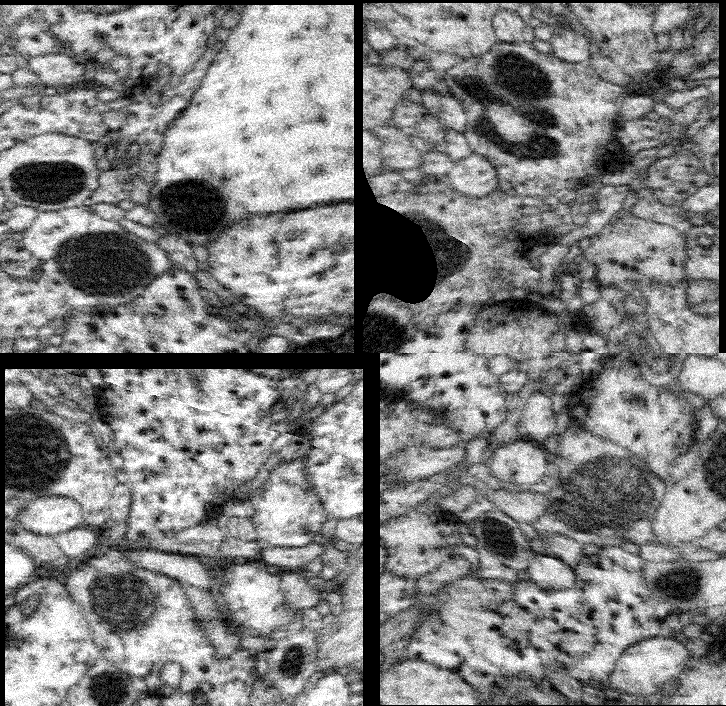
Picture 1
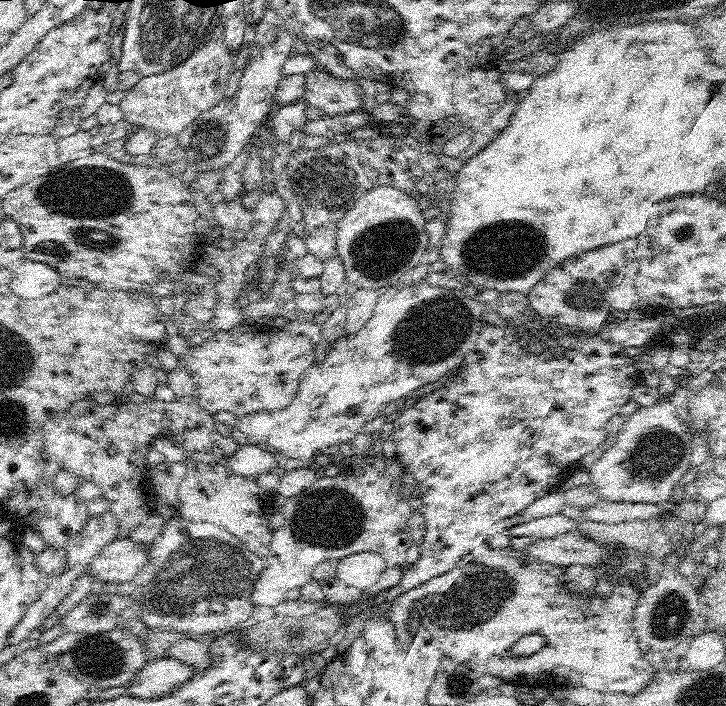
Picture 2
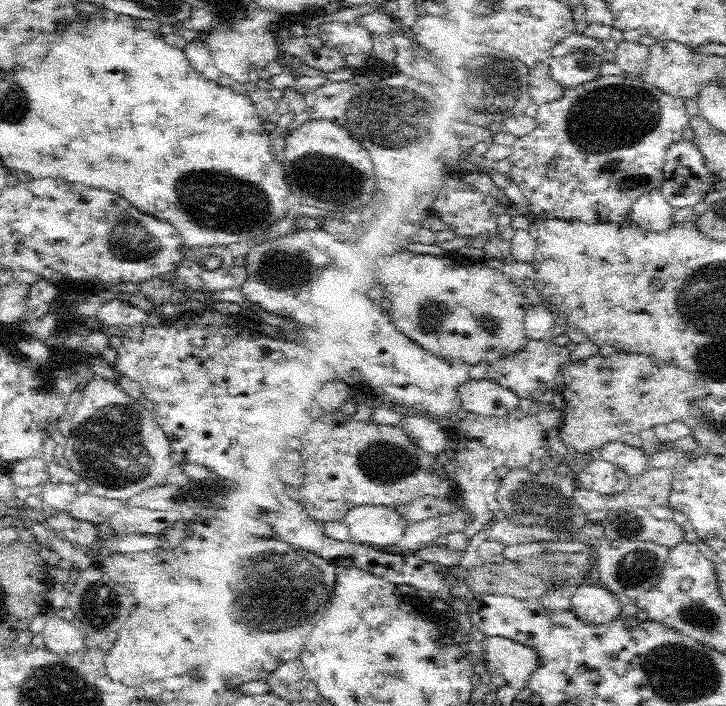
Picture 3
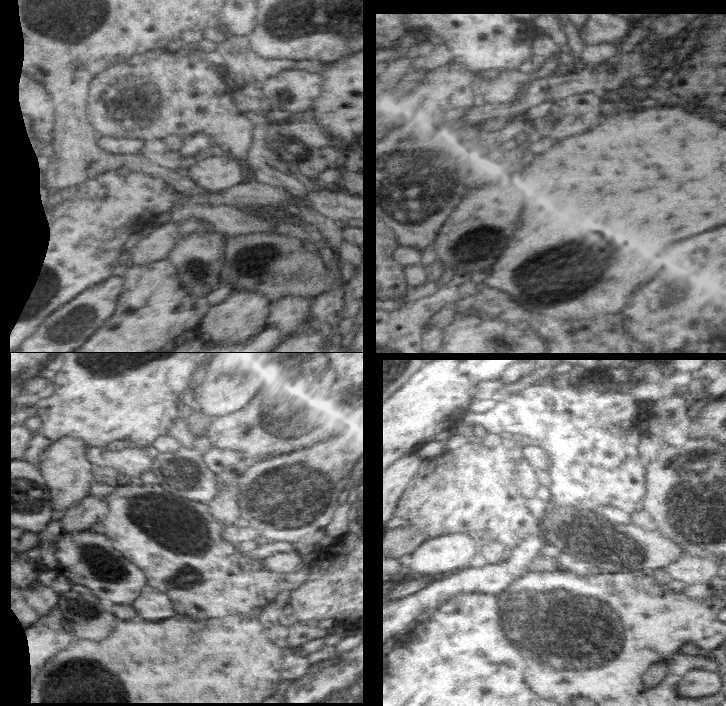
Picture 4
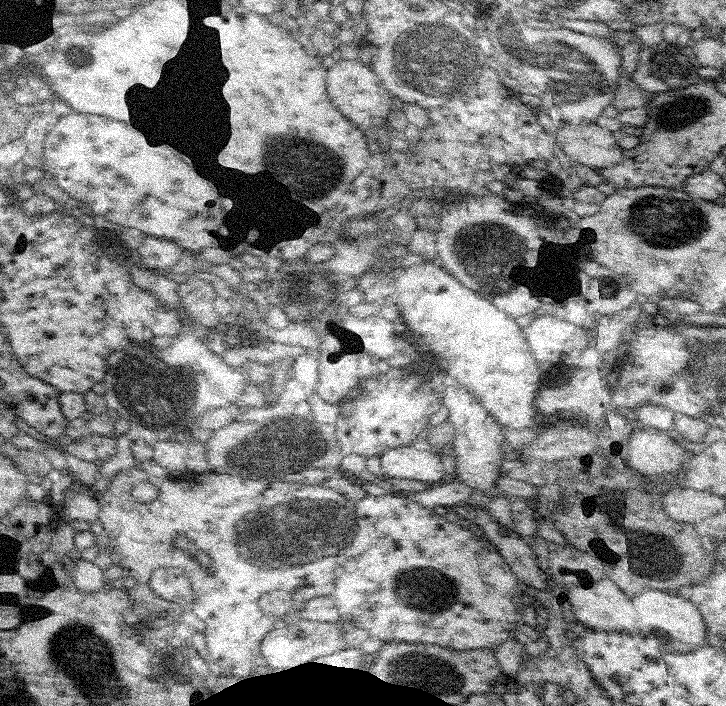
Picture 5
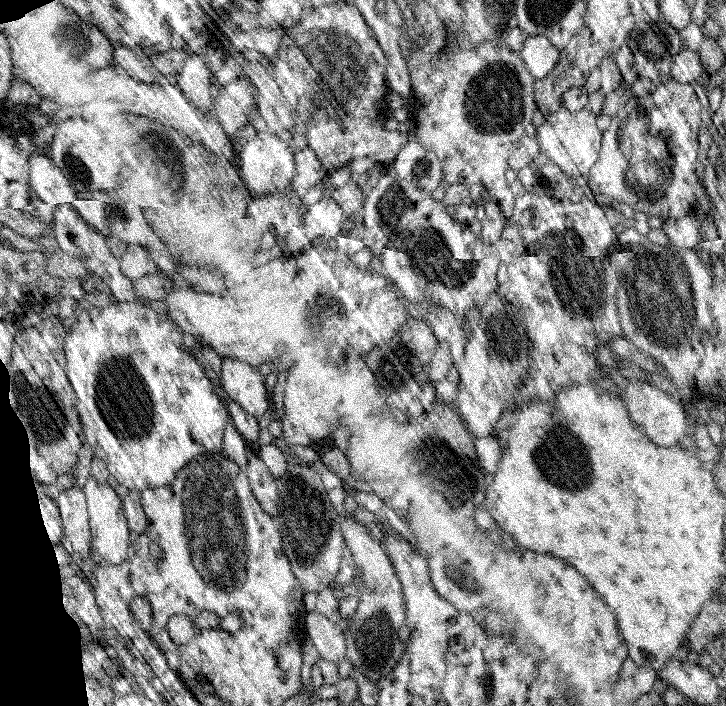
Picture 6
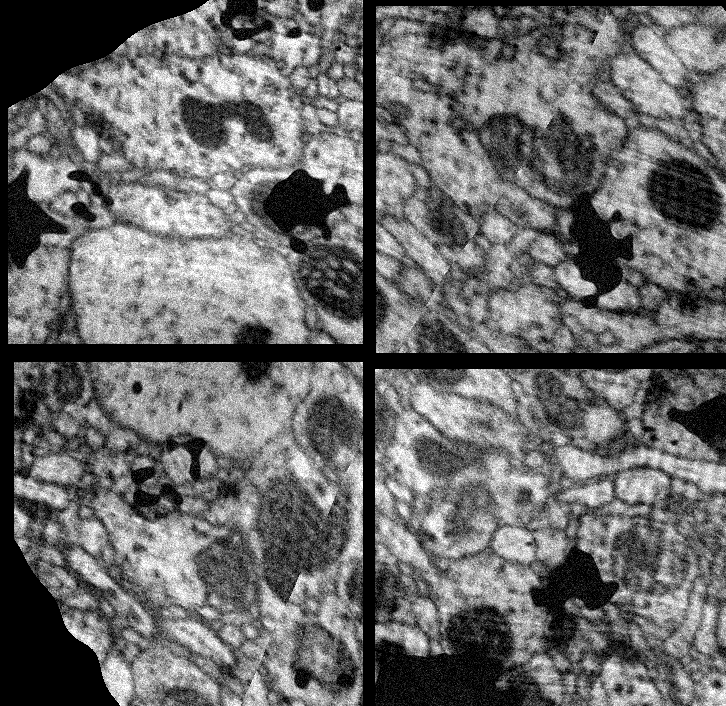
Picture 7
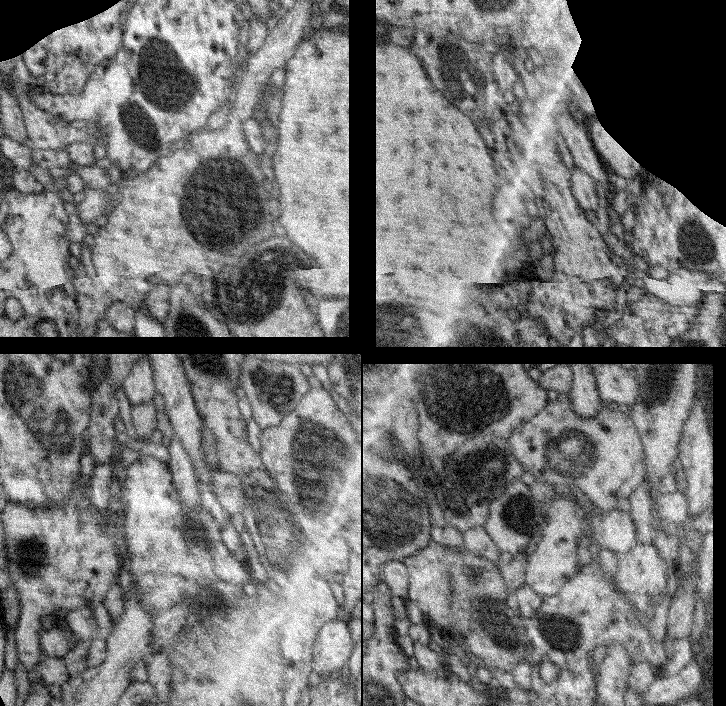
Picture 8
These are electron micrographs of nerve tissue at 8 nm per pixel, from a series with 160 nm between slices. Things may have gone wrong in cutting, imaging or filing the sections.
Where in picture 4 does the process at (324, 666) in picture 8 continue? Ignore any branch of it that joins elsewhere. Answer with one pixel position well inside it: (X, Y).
(212, 175)

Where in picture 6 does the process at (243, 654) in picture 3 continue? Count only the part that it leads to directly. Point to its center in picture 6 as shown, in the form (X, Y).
(219, 548)

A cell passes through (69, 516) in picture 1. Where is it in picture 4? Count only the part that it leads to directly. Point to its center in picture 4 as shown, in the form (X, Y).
(443, 554)

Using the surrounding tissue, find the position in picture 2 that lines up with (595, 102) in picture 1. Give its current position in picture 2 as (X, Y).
(174, 190)

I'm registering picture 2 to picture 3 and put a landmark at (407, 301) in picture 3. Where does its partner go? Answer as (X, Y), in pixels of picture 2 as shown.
(304, 370)

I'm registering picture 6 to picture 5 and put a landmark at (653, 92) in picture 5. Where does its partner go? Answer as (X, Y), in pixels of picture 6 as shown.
(637, 69)

